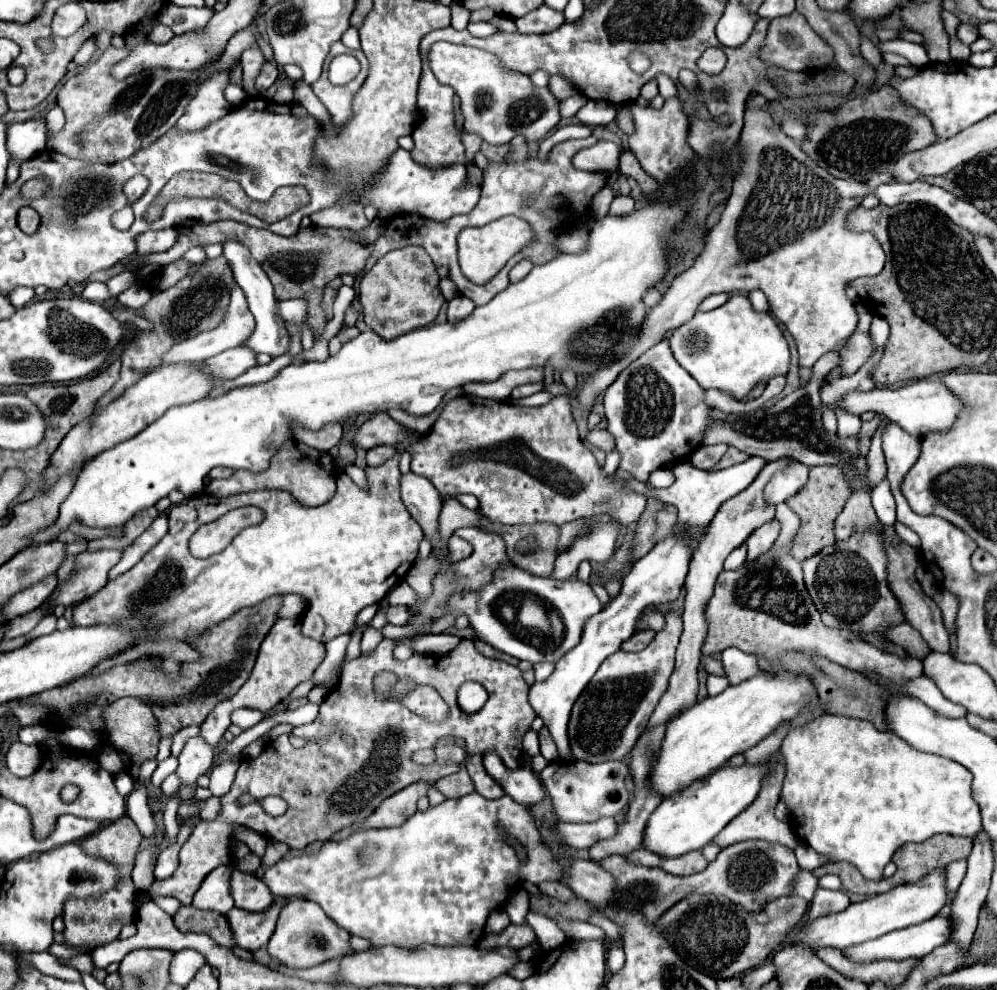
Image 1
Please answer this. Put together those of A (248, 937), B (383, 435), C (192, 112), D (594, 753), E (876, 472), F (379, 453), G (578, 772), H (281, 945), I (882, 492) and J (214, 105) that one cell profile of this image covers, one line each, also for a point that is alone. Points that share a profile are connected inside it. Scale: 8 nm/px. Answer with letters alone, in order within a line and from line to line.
A
B
C J
D
E
F
G
H
I

